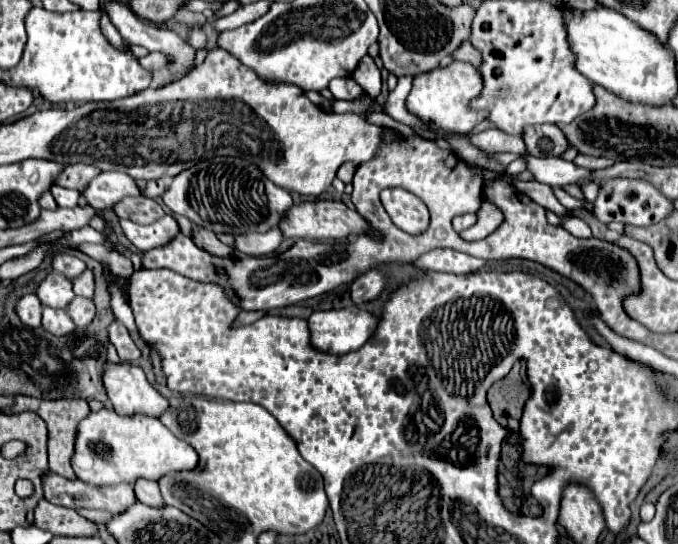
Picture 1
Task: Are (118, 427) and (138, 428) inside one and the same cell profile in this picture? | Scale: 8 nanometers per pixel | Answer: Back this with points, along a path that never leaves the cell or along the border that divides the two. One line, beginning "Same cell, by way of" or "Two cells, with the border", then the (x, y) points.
Same cell, by way of (128, 428)

